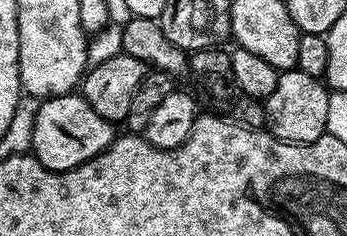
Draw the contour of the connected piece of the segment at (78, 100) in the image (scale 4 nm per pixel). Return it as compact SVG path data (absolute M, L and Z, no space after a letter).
M81 94L56 95L38 106L31 151L48 171L70 171L103 153L114 138L114 124L99 117Z

